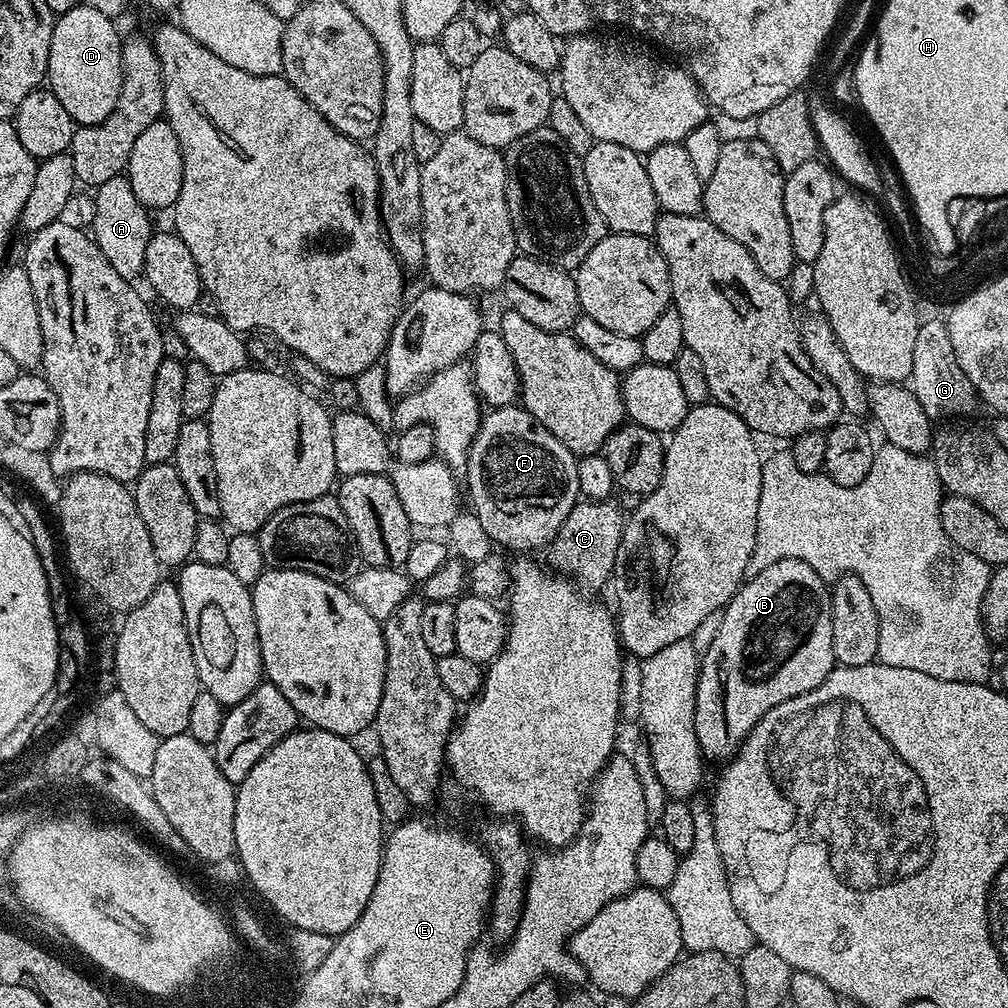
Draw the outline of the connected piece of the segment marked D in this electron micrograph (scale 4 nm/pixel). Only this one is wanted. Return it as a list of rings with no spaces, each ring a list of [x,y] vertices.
[[[77,6],[59,13],[52,26],[46,84],[66,106],[66,114],[80,126],[110,118],[114,106],[118,106],[118,94],[122,94],[122,36],[112,24],[113,17]]]

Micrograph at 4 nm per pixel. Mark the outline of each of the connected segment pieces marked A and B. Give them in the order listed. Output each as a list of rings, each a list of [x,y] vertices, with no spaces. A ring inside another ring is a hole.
[[[124,174],[110,178],[110,182],[102,182],[95,192],[96,209],[92,212],[90,235],[96,241],[98,250],[106,254],[106,262],[110,262],[110,266],[114,266],[114,270],[118,270],[122,278],[139,281],[144,275],[146,245],[154,231],[152,220],[148,217],[151,216],[149,209],[138,202],[138,197]]]
[[[778,558],[774,566],[766,566],[757,576],[748,576],[737,589],[732,599],[722,609],[723,616],[721,625],[718,626],[717,633],[714,635],[714,642],[710,644],[706,651],[703,651],[702,659],[699,661],[699,676],[697,678],[696,690],[696,730],[697,740],[700,743],[700,750],[705,761],[720,760],[727,762],[736,755],[745,738],[754,730],[756,723],[774,706],[786,702],[790,698],[798,698],[798,694],[806,694],[810,690],[817,688],[822,681],[832,673],[836,664],[834,658],[834,646],[832,645],[832,597],[830,595],[829,585],[823,580],[817,572],[806,562],[801,560],[790,560],[787,558]]]

